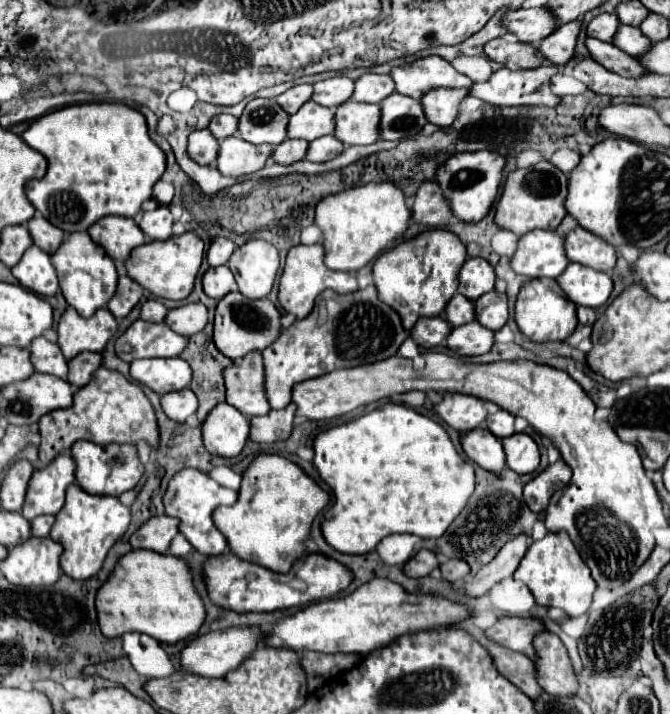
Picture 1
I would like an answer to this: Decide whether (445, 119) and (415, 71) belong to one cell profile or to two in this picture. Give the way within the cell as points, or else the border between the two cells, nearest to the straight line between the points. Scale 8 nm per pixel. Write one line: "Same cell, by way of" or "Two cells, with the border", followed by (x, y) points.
Two cells, with the border (419, 99), (424, 94), (426, 94), (426, 92), (429, 92), (434, 88), (444, 87), (469, 89)

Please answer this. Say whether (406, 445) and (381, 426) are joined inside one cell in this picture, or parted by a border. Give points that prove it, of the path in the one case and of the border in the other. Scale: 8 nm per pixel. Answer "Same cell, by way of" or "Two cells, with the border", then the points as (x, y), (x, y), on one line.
Same cell, by way of (394, 440)

